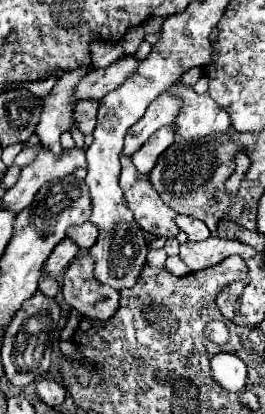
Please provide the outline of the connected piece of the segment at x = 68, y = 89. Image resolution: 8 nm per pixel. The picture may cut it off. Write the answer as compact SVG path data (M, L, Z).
M78 66L74 70L62 72L60 80L52 88L50 96L42 102L44 114L40 116L40 124L36 128L36 134L42 142L42 146L48 146L54 154L60 154L60 134L72 126L72 116L76 108L76 96L74 90L78 82L90 72L90 66Z

